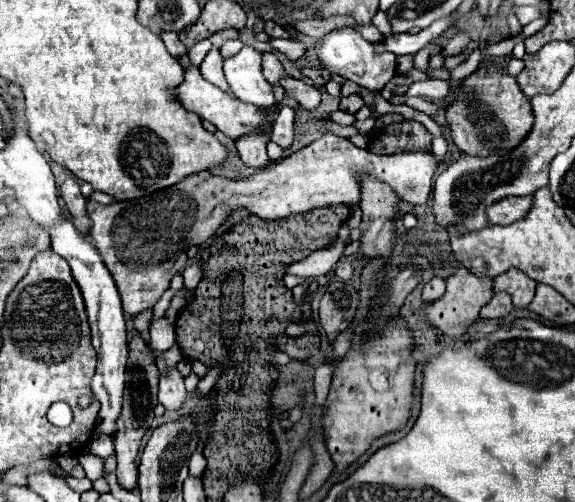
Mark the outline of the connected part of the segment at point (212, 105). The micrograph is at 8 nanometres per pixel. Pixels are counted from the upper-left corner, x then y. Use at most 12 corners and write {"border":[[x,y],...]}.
{"border":[[190,64],[174,90],[186,110],[232,140],[260,130],[262,110],[206,82]]}

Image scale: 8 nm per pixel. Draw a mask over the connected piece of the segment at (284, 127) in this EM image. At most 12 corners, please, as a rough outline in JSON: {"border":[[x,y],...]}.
{"border":[[280,106],[270,140],[280,148],[292,144],[296,112]]}

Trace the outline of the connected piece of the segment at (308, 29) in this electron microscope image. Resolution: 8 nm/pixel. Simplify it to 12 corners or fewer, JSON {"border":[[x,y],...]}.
{"border":[[346,16],[296,20],[292,28],[308,38],[322,38],[334,28],[352,24]]}

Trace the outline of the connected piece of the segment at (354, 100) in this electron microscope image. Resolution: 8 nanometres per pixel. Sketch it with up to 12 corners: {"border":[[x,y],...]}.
{"border":[[360,94],[340,100],[340,110],[358,112],[364,106]]}

